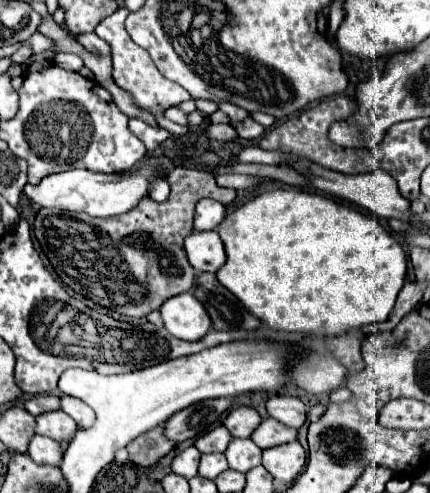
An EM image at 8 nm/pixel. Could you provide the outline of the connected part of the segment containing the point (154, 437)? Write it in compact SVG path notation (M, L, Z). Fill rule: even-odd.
M161 423L159 427L143 433L135 441L131 441L127 445L129 461L139 465L139 467L151 467L161 457L165 457L169 451L173 451L175 449L175 441L167 439L163 429L165 429L165 423Z

